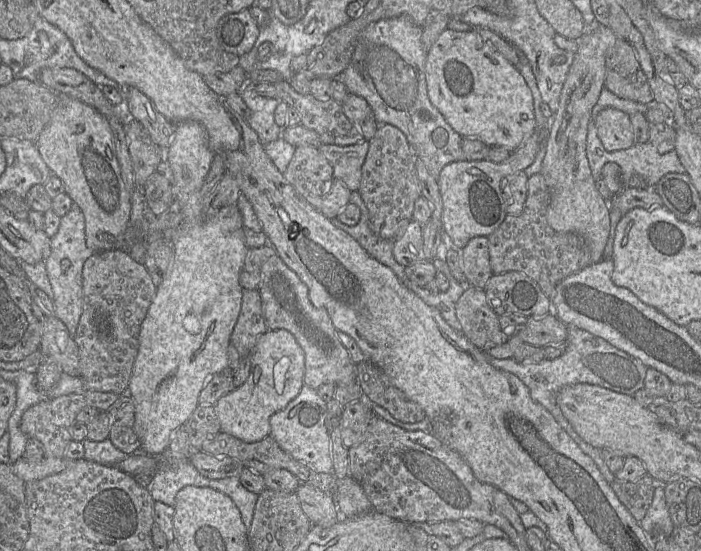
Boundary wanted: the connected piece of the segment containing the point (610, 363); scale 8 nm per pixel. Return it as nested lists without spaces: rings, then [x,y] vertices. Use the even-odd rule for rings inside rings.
[[[567,325],[567,331],[567,348],[558,358],[553,360],[544,359],[539,363],[533,364],[518,363],[512,358],[490,359],[490,363],[496,369],[514,374],[527,386],[532,399],[552,414],[558,424],[577,443],[579,448],[594,461],[604,479],[611,485],[615,480],[615,476],[605,463],[601,450],[586,443],[574,431],[557,404],[557,395],[567,385],[587,383],[633,396],[634,393],[644,387],[644,379],[648,367],[639,359],[612,346],[606,340],[590,332],[569,325]]]

